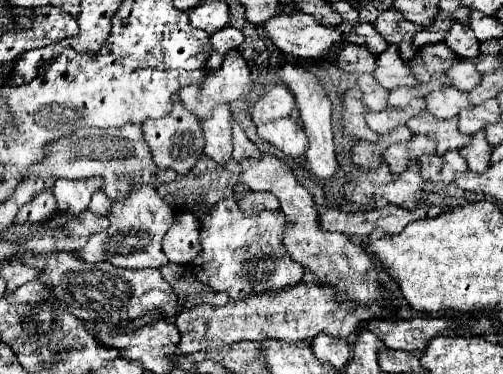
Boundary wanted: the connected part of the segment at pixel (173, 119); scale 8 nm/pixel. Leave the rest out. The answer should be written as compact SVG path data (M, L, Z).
M177 96L171 100L173 100L173 112L169 112L167 116L163 116L159 120L147 120L141 124L143 138L151 148L153 162L159 168L173 168L177 174L187 174L203 154L203 134L199 128L199 118L193 116L179 102Z

